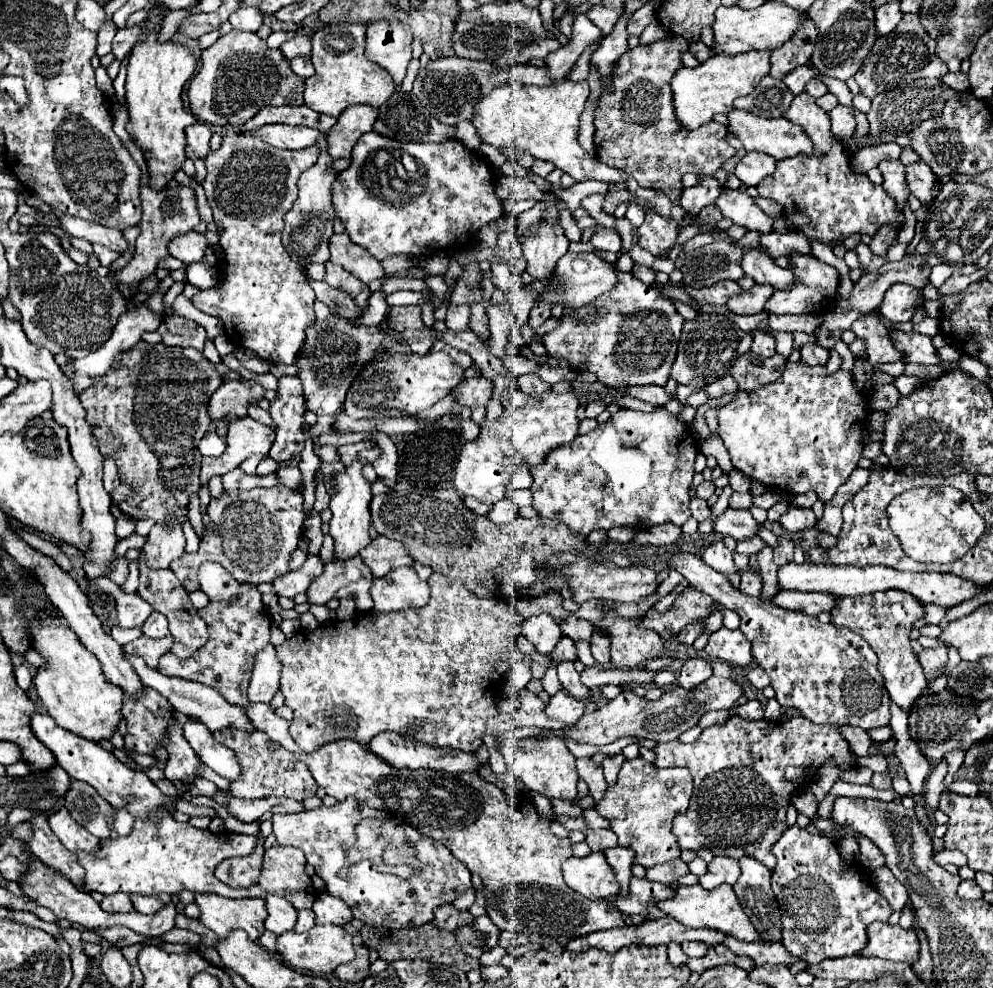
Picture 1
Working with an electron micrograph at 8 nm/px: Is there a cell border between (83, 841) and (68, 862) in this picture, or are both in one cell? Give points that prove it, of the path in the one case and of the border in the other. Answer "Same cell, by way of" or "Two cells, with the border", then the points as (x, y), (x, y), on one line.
Two cells, with the border (47, 816), (48, 823), (50, 824), (52, 831), (54, 831), (56, 837), (60, 839), (62, 845), (66, 847), (68, 851), (77, 854)

